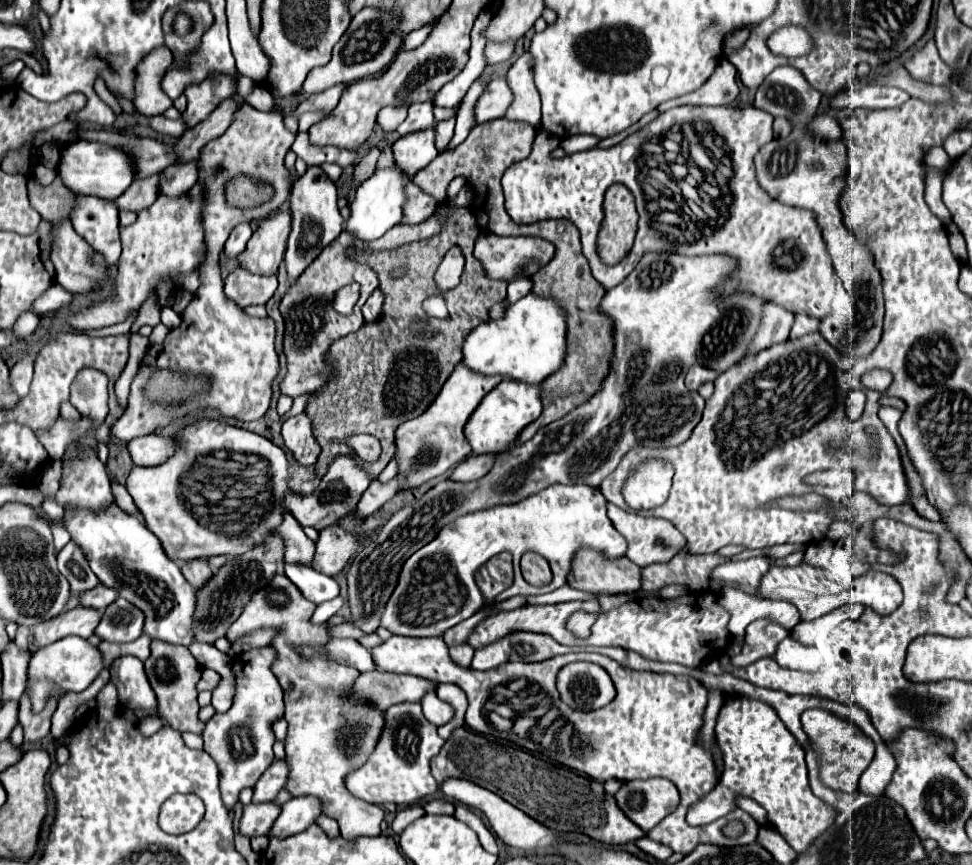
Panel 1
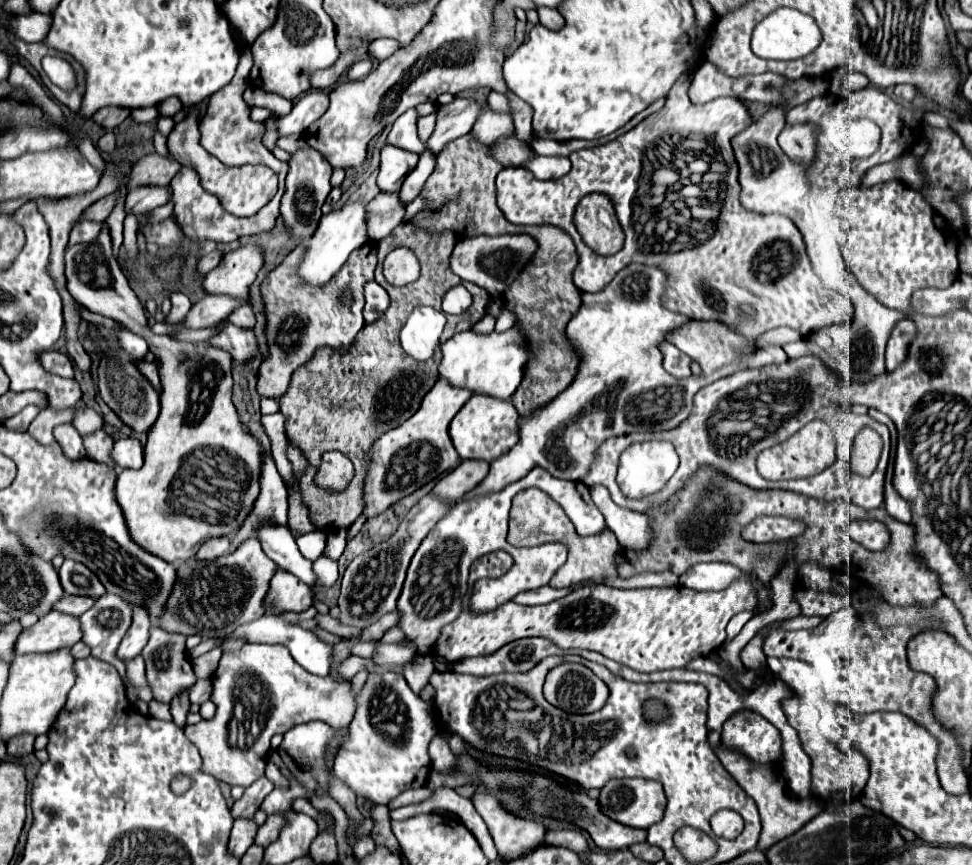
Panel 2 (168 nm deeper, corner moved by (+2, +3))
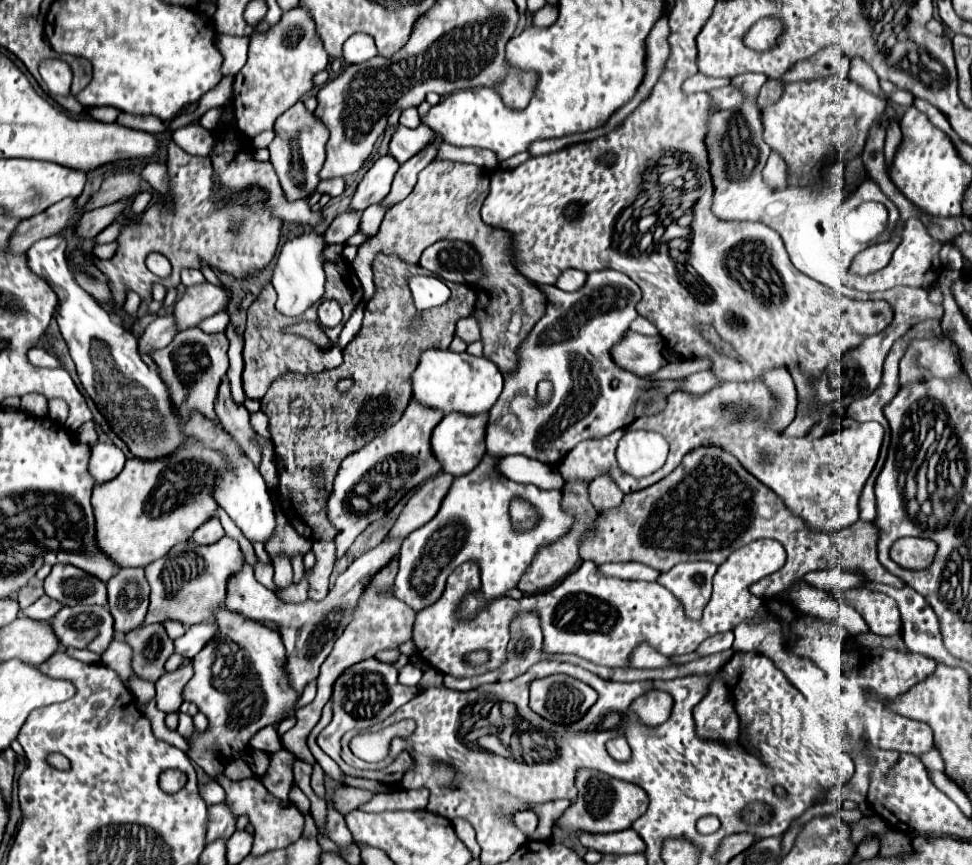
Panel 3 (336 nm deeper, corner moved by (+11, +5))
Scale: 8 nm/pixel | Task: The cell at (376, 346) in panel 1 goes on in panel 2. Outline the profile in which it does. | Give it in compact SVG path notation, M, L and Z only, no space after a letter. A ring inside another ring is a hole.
M408 223L396 227L388 237L380 239L380 251L378 251L380 261L376 267L376 281L388 291L390 307L374 323L368 323L364 325L364 329L360 329L350 351L336 353L332 349L318 349L308 365L302 365L300 369L296 369L296 373L292 373L288 391L278 399L280 413L286 417L286 437L292 441L292 445L304 451L304 457L308 459L308 467L300 477L300 493L310 511L312 523L318 525L320 529L326 529L326 525L334 529L350 527L360 517L360 509L364 505L362 503L362 483L364 483L364 467L366 467L364 455L382 433L396 429L406 419L410 419L418 411L422 397L438 381L440 351L436 351L434 357L428 361L416 361L410 355L406 355L400 345L398 333L404 327L412 309L420 305L430 305L442 311L440 307L442 297L454 285L464 285L472 293L474 301L468 311L464 311L462 315L446 315L448 321L440 343L444 343L454 333L472 329L472 325L486 315L486 305L490 295L482 287L476 287L474 283L464 283L448 269L448 257L454 245L456 245L456 235L450 231L438 237L428 237L428 233L424 231L420 233L420 229ZM396 247L408 247L410 251L414 251L414 255L420 261L418 281L408 283L404 287L390 285L382 275L382 261ZM326 451L342 451L354 463L354 471L356 471L354 479L350 481L346 491L338 493L338 497L322 493L314 485L314 475L320 467L322 453Z

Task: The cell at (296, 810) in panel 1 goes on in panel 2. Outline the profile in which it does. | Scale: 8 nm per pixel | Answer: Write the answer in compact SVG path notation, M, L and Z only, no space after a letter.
M280 813L270 815L270 817L266 819L266 823L258 829L258 833L256 833L256 837L254 837L254 843L256 843L256 845L262 845L262 847L268 847L272 841L276 841L276 837L278 837L278 833L280 833L280 829L282 829L284 823L286 823L286 821L284 821L284 817L282 817Z

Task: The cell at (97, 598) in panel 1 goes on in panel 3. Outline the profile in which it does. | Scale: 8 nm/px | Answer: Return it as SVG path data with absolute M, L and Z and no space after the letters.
M43 595L33 605L29 605L23 613L37 621L51 621L61 611L61 607L63 607L63 603L57 603L55 599L49 599L47 595Z

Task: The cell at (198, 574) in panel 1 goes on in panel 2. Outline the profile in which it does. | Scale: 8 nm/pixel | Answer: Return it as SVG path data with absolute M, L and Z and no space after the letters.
M212 537L212 541L206 541L200 551L198 559L218 559L220 555L226 555L230 549L230 537Z

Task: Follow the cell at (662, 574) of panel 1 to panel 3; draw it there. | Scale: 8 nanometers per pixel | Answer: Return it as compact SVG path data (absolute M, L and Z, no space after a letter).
M727 453L687 455L683 463L659 483L625 495L619 509L599 515L595 535L583 541L581 559L597 565L637 561L665 573L681 561L711 561L721 565L735 549L763 537L783 543L787 563L777 573L751 585L751 593L761 599L785 591L809 571L833 567L859 573L871 583L885 583L897 589L905 587L905 583L881 567L877 559L879 529L875 523L857 521L833 533L813 531L799 515L787 511L785 503L769 487L759 483Z

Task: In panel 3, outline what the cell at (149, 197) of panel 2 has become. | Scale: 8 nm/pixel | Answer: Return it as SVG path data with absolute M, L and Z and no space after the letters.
M117 201L117 203L111 203L111 205L105 205L105 207L99 207L99 209L93 209L93 211L87 211L81 221L77 223L77 235L81 239L91 239L95 237L97 233L101 233L107 225L111 225L127 207L129 203L127 201Z

